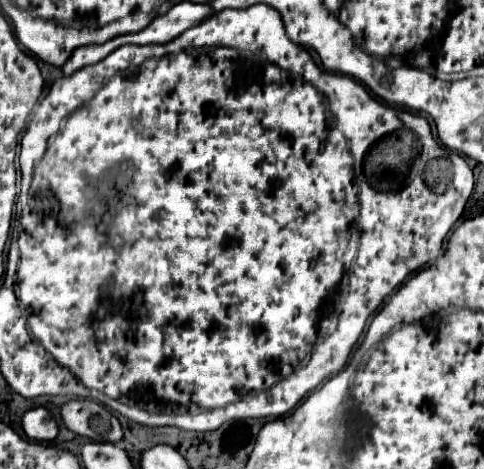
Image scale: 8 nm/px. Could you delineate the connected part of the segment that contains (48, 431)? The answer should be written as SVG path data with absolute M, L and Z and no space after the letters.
M46 408L28 410L22 418L22 428L28 438L40 442L52 442L58 436L58 424Z

